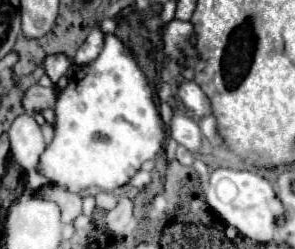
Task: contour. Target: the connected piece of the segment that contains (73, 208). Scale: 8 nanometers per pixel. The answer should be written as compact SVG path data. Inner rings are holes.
M47 184L47 186L39 188L37 194L39 194L39 198L47 198L47 200L55 202L61 208L61 220L67 224L73 222L81 214L81 198L57 184Z

